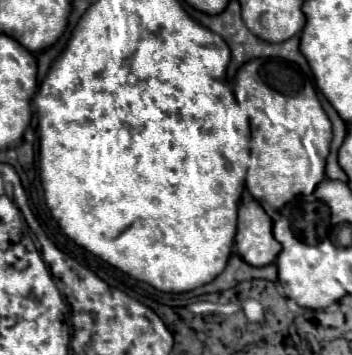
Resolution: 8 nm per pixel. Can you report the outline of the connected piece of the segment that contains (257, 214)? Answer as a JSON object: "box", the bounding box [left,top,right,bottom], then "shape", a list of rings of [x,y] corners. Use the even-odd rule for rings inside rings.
{"box":[235,196,281,266],"shape":[[[245,196],[239,206],[235,246],[239,256],[251,266],[273,264],[281,252],[281,244],[277,244],[271,232],[271,218],[251,196]]]}

